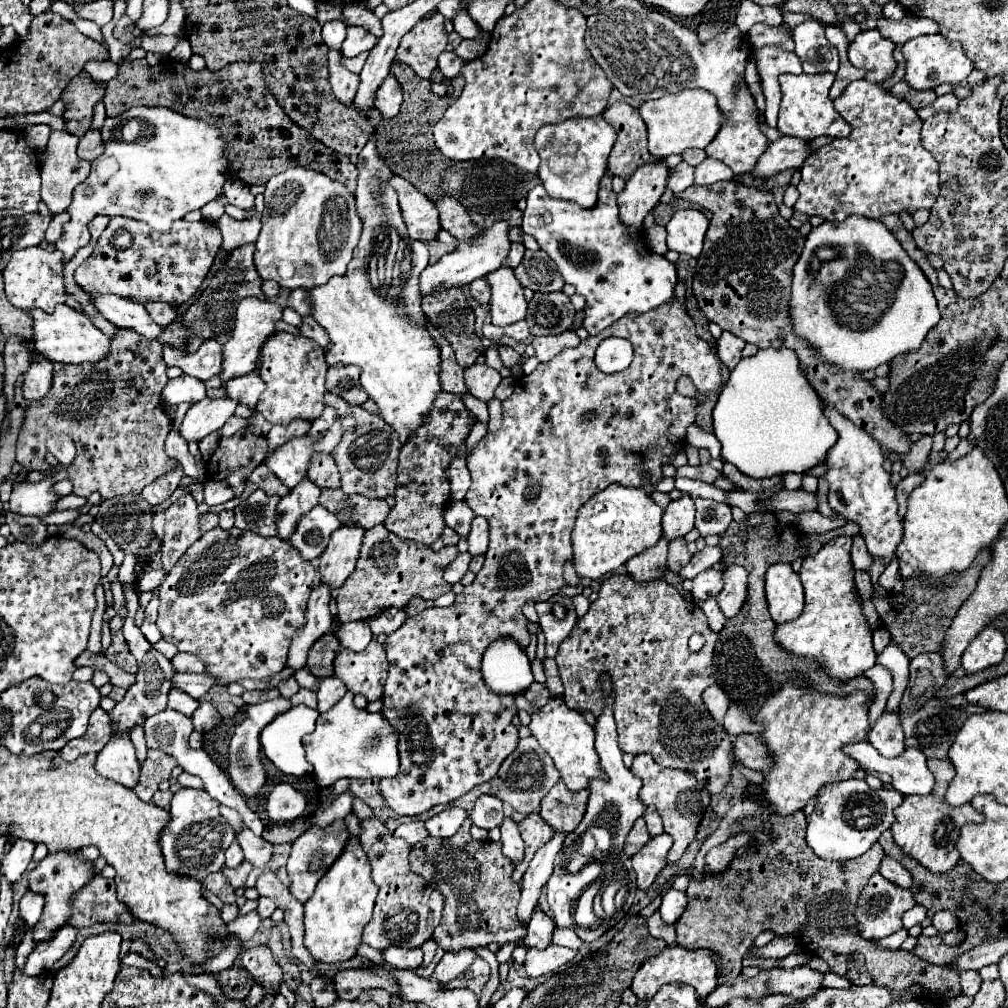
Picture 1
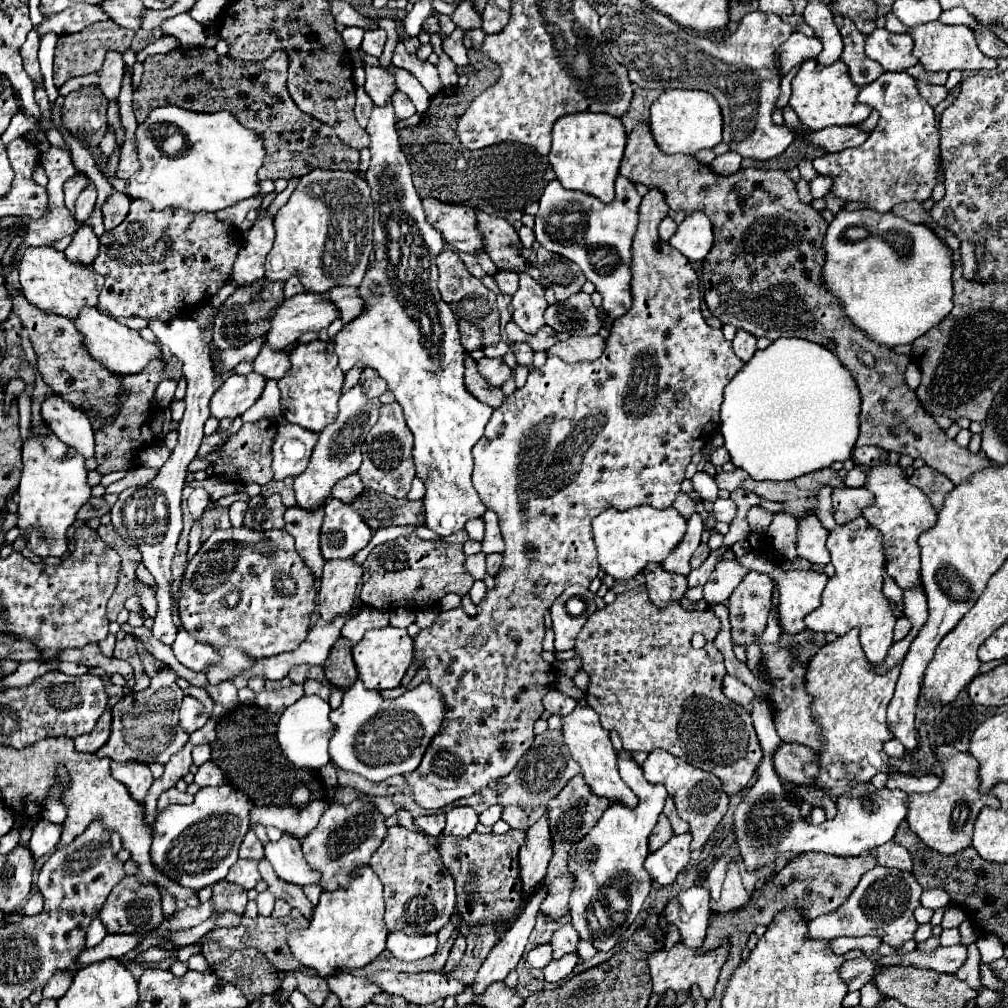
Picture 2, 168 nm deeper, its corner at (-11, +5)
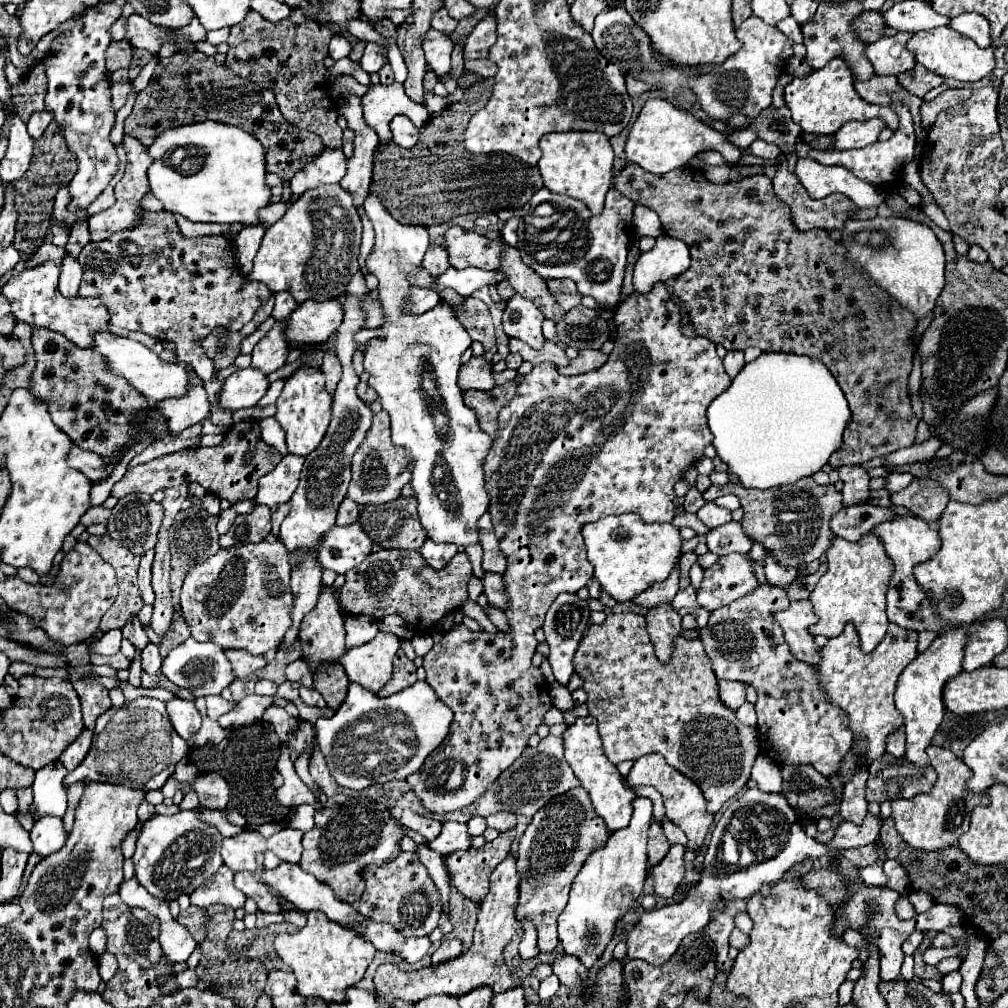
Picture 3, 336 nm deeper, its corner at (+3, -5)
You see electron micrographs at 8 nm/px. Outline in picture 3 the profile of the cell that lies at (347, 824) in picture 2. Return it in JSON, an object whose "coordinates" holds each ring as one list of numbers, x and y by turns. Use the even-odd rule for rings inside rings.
{"coordinates":[[354,796,344,804,326,806,316,812,316,826,304,834,304,854,300,868,314,874,320,882,332,886,342,902,354,904,366,890,364,870,368,866,384,866,402,852,400,840,404,830,388,808,370,796]]}

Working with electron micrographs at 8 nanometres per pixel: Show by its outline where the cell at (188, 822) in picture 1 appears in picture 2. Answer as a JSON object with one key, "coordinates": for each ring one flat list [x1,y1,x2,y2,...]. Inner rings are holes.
{"coordinates":[[230,784,200,788,192,804,174,804,158,814,154,824,152,860,178,884,200,890,224,880,230,866,238,860,238,848,250,828,250,798]]}

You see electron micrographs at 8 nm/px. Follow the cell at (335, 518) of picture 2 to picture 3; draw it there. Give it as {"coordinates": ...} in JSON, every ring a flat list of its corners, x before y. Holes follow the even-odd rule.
{"coordinates":[[360,524,352,526,334,526,320,546,320,566,330,568,336,574,346,574,354,566,358,566,372,552,372,540,360,528]]}

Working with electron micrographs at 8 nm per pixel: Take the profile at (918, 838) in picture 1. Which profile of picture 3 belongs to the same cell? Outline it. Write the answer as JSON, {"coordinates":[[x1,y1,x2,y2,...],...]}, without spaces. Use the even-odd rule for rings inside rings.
{"coordinates":[[928,746,926,754,930,756,930,764,938,772,938,780,928,794,916,794,910,800,892,802,892,818,896,822,898,834,918,850,940,850,944,846,952,846,958,842,960,834,964,834,970,826,970,814,976,806,990,804,986,792,974,794,966,788,966,780,972,776,972,770,954,756,948,748]]}

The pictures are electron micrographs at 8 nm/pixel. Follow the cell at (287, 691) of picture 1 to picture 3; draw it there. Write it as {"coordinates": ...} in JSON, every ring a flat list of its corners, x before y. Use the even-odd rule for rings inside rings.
{"coordinates":[[302,658,292,662,288,668,286,668,286,678,290,682,298,682,302,686,312,686,312,668,308,662,304,662]]}

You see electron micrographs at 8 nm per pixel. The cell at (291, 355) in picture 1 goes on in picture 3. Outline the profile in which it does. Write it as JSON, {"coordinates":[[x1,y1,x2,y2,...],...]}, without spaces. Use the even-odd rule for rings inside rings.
{"coordinates":[[298,368,284,384,280,398,276,400,276,420,286,432,286,446,290,454,308,456,322,442,328,424,332,420,332,398,324,388,324,374,316,368]]}

